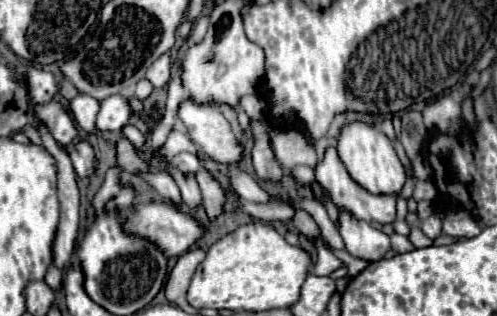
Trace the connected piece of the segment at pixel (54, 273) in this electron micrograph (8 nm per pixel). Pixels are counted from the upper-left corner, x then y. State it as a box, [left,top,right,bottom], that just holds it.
[44,264,62,290]

